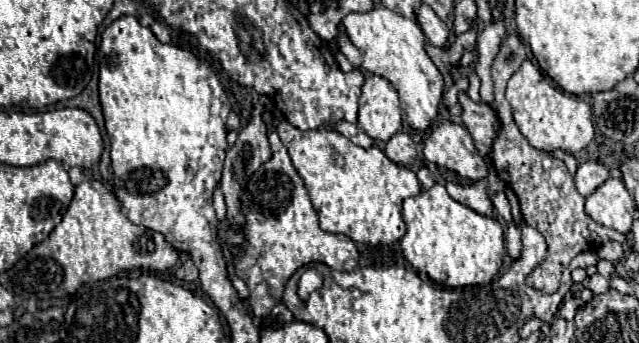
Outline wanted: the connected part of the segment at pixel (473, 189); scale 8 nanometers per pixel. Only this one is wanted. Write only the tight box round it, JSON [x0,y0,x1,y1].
[447,165,503,215]

